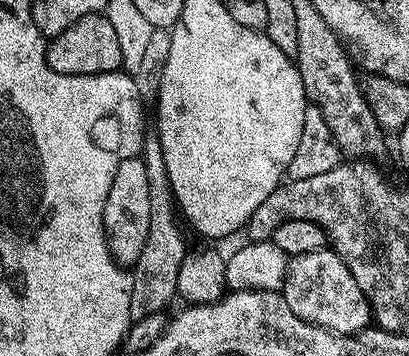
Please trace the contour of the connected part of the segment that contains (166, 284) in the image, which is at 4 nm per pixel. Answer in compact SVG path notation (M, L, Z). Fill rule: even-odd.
M150 134L143 139L140 159L144 162L144 170L148 170L148 238L144 241L144 250L140 250L140 258L132 266L131 321L161 312L170 299L175 299L178 268L188 251L188 245L182 241L182 234L178 230L174 191L157 135Z

